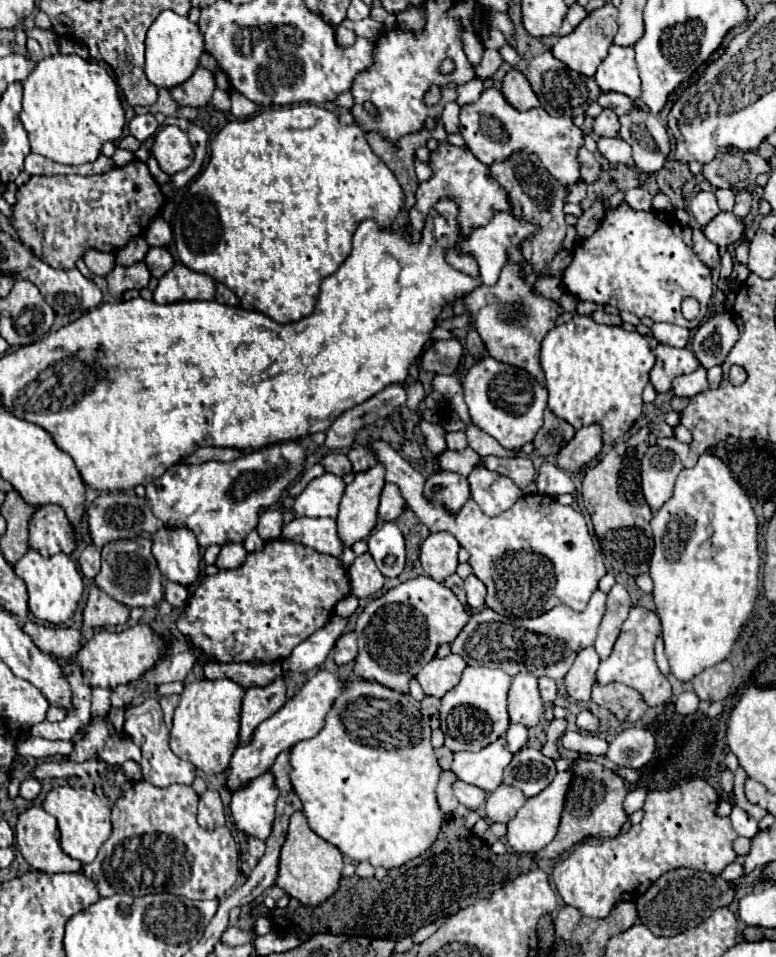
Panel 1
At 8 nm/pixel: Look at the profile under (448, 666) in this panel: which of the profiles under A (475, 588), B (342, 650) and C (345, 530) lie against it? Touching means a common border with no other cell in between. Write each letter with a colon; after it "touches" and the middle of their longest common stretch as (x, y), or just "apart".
A: apart
B: apart
C: apart

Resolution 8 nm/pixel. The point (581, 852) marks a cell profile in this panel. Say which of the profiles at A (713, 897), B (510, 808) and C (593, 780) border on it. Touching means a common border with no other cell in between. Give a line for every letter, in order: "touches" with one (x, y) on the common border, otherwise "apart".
A: touches (675, 869)
B: apart
C: touches (588, 839)

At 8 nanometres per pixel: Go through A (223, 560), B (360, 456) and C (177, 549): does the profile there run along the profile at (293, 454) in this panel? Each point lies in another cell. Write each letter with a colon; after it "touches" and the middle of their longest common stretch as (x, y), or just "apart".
A: touches (232, 541)
B: apart
C: touches (185, 527)

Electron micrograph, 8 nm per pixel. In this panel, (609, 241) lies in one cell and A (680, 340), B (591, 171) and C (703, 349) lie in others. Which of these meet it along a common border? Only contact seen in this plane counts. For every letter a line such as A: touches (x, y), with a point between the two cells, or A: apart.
A: touches (676, 324)
B: apart
C: touches (700, 324)

